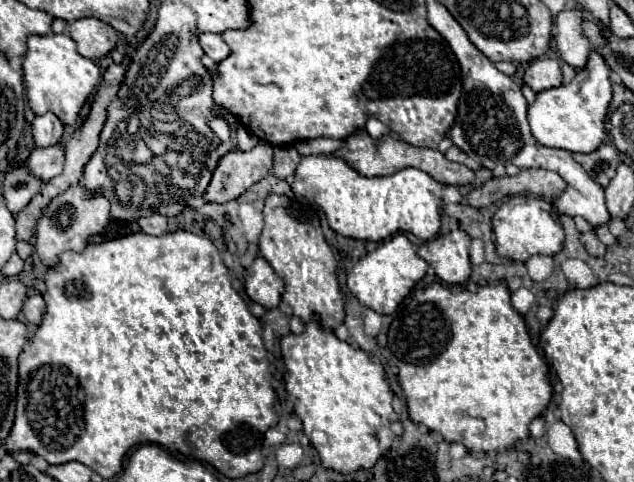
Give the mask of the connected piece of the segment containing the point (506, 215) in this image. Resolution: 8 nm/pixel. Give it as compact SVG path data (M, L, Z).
M511 197L493 215L493 235L497 255L525 263L533 255L555 255L563 249L563 227L553 213L543 209L545 201L535 197Z

